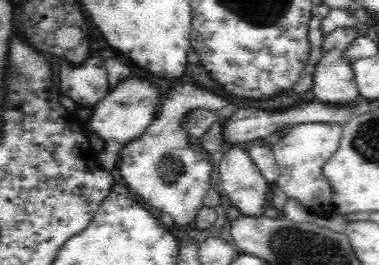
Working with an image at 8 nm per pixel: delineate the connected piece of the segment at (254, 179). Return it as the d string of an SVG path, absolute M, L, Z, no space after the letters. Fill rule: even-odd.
M244 145L229 147L218 165L222 189L247 218L264 215L268 182Z

